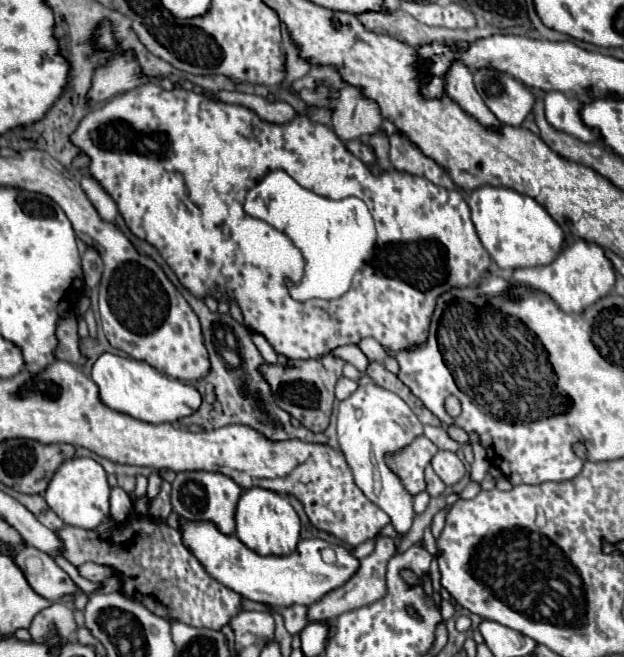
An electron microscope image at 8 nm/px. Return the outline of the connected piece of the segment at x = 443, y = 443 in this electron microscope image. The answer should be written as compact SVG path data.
M440 426L433 427L431 430L428 427L424 429L424 435L427 436L439 449L443 450L444 447L453 452L457 452L460 445L452 440L446 430L443 430Z

